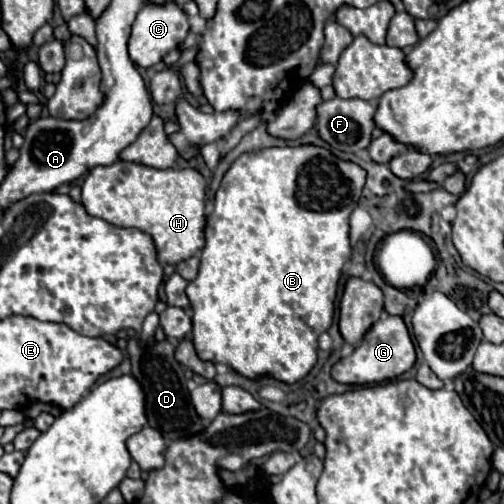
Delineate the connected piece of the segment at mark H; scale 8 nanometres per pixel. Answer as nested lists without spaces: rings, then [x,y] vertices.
[[[116,160],[110,166],[96,166],[82,184],[82,204],[90,216],[114,226],[138,228],[154,238],[158,260],[178,264],[204,248],[206,180],[196,168],[150,168],[136,162]]]

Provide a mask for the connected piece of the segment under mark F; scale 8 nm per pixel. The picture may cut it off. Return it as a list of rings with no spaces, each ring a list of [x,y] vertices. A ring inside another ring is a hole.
[[[332,98],[326,102],[320,102],[316,106],[316,132],[318,136],[332,148],[332,150],[342,150],[342,152],[360,152],[368,148],[370,144],[370,134],[374,130],[372,116],[376,112],[376,106],[366,102],[366,100],[342,100],[342,98]]]

